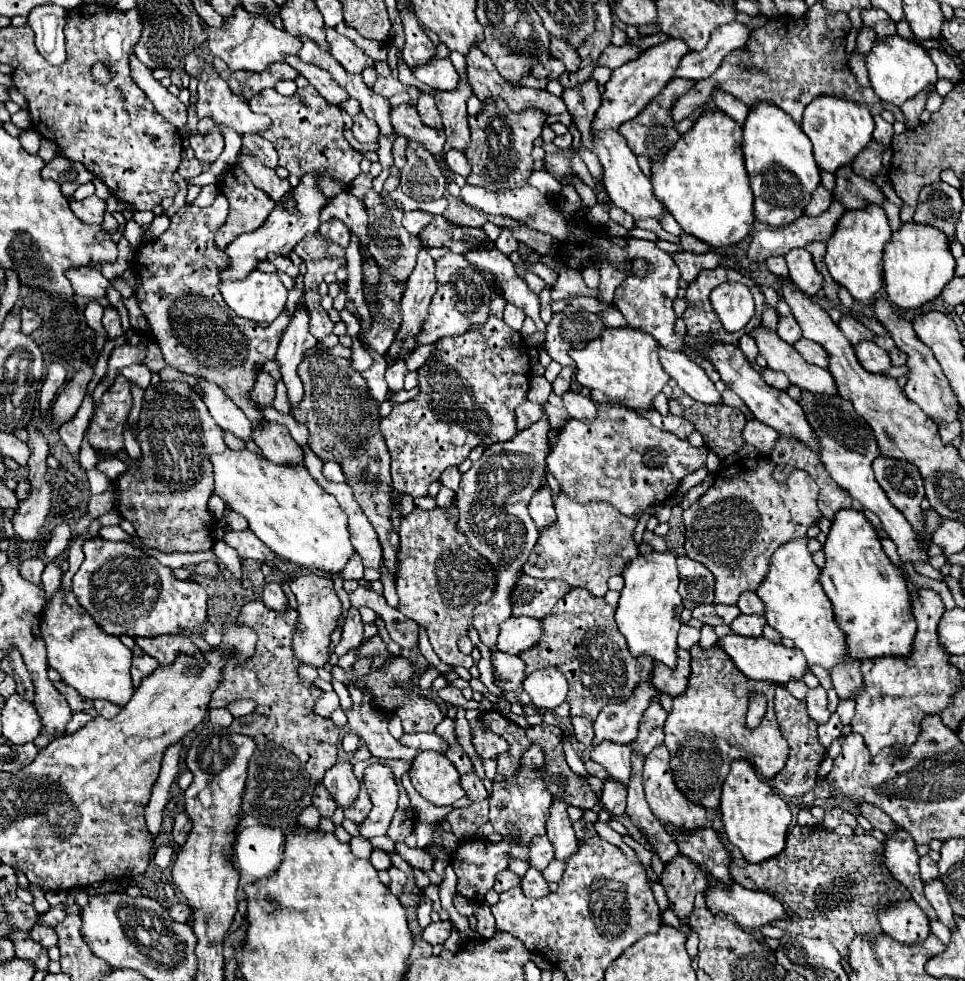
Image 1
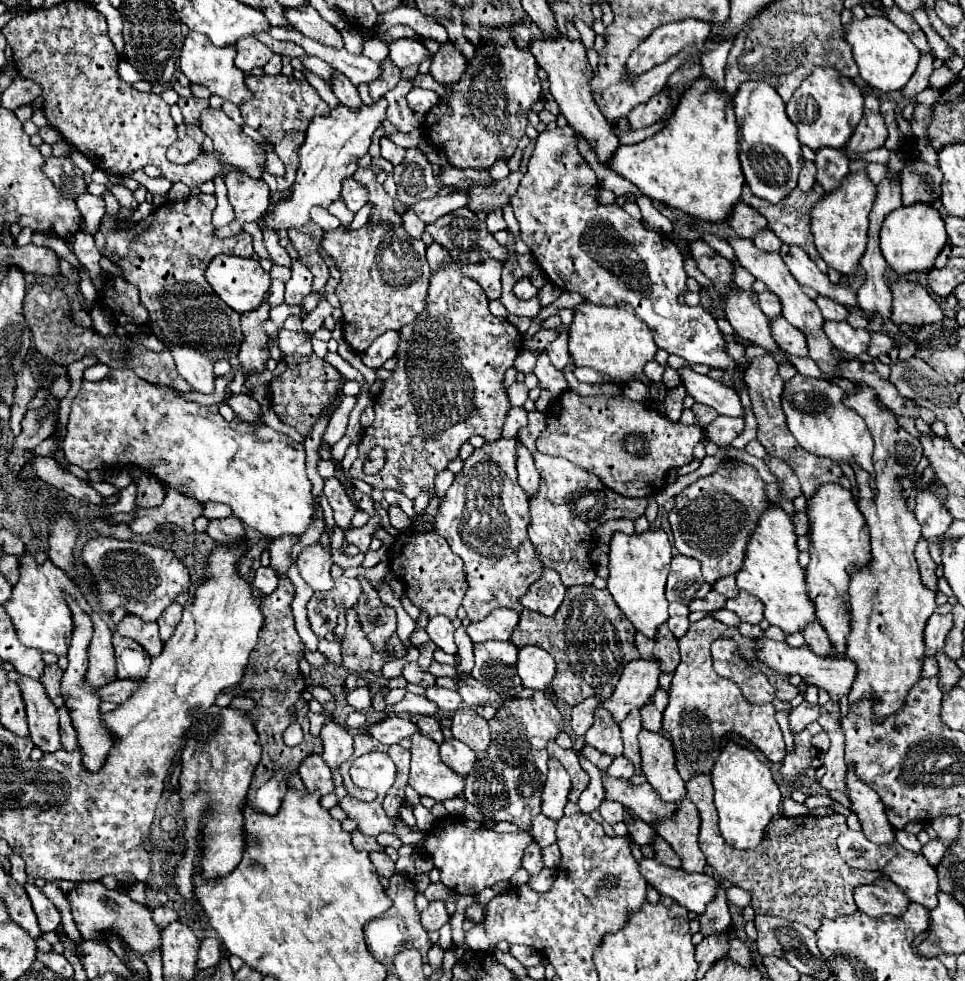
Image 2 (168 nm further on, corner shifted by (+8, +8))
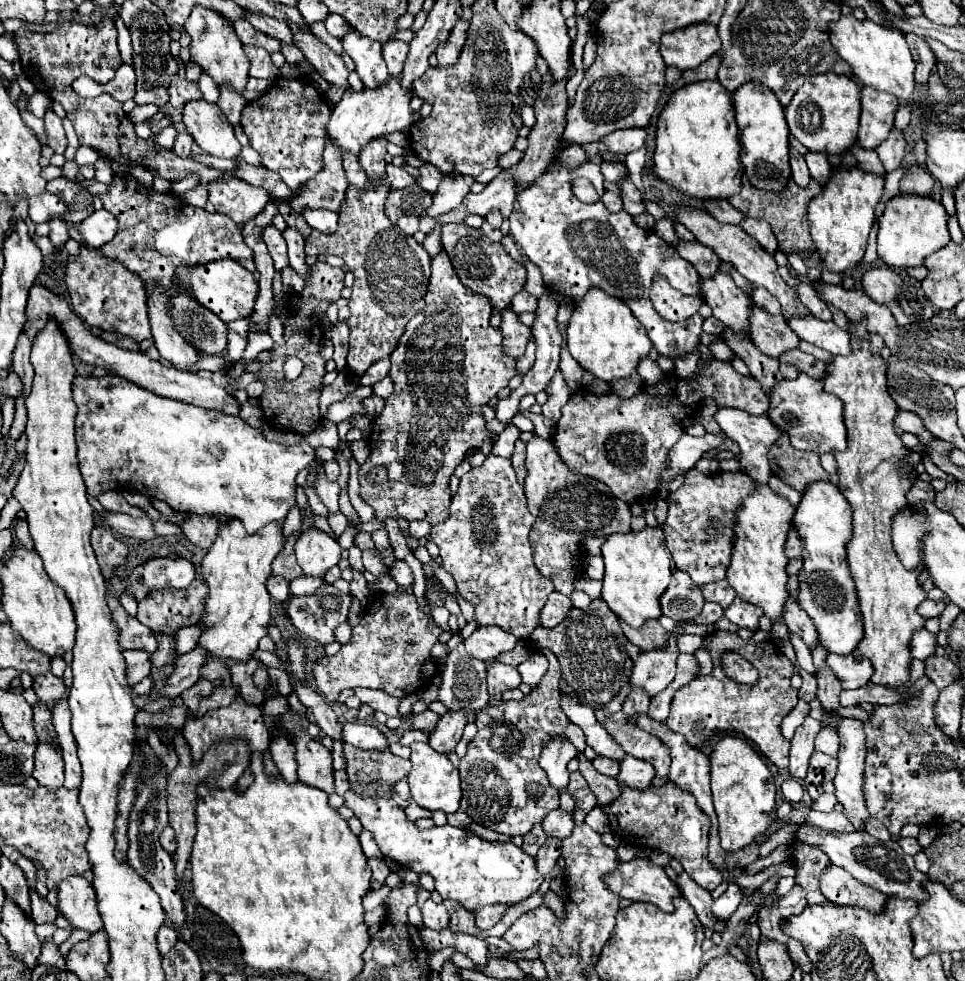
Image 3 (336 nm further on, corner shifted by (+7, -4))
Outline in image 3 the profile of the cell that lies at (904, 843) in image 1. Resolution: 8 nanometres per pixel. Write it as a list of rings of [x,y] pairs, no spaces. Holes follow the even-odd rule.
[[[841,719],[837,733],[839,733],[839,739],[841,739],[841,747],[839,747],[839,755],[837,755],[839,767],[837,767],[837,775],[833,779],[835,795],[837,795],[837,801],[843,803],[845,815],[851,819],[855,829],[863,831],[863,819],[869,817],[865,801],[863,801],[863,761],[865,761],[863,723],[857,721],[857,719]]]

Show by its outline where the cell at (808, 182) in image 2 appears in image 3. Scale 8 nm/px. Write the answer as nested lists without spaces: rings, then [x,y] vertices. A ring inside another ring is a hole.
[[[789,147],[789,165],[791,165],[791,175],[795,181],[799,181],[799,185],[807,185],[811,181],[807,163],[803,159],[803,155],[799,155],[793,147]]]

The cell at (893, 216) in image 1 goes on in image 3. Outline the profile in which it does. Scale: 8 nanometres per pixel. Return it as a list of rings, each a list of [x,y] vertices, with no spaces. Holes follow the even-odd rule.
[[[855,143],[855,145],[851,145],[851,153],[853,153],[853,157],[857,159],[857,163],[859,163],[861,169],[871,171],[871,173],[877,173],[877,175],[883,175],[883,173],[885,173],[885,171],[883,171],[883,165],[881,165],[881,161],[879,161],[879,157],[877,157],[875,151],[861,149],[861,147]]]

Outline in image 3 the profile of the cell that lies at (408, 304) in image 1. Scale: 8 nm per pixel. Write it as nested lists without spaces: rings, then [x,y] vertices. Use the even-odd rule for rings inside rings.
[[[403,215],[399,217],[399,229],[403,229],[407,235],[413,235],[419,229],[419,219],[415,215]]]

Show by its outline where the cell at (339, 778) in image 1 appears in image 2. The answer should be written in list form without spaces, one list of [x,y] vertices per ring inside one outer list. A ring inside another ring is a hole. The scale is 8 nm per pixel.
[[[328,721],[322,731],[322,741],[324,741],[324,753],[322,759],[330,769],[338,769],[350,755],[352,755],[352,735],[346,731],[344,725],[336,721]]]

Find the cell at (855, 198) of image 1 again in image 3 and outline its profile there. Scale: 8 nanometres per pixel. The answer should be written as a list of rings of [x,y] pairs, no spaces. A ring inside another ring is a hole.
[[[807,151],[805,155],[805,161],[807,161],[807,167],[809,167],[809,173],[815,181],[819,181],[821,185],[825,185],[833,173],[829,161],[827,161],[827,155],[825,153],[811,153]]]

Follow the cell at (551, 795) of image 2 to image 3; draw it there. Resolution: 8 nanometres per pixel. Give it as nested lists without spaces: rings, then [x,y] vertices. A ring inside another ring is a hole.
[[[555,735],[549,743],[543,745],[539,755],[539,767],[547,773],[551,785],[555,789],[563,789],[569,783],[567,763],[577,757],[577,749],[565,739]]]

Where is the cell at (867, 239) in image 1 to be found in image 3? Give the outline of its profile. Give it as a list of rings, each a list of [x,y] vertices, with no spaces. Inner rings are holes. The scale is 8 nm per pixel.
[[[857,165],[851,169],[837,167],[823,189],[809,201],[809,231],[823,263],[831,271],[845,271],[865,255],[867,237],[875,221],[875,207],[883,199],[883,183],[883,175],[865,173]]]

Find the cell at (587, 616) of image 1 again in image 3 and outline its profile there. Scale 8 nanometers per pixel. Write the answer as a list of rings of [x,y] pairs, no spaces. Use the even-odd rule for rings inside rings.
[[[603,599],[591,601],[591,605],[585,609],[571,609],[567,619],[553,629],[535,629],[527,639],[527,645],[551,649],[561,663],[567,685],[579,697],[585,697],[589,703],[593,703],[593,707],[609,703],[619,693],[619,689],[631,679],[635,657],[641,653],[641,649],[627,641],[619,629],[617,615]]]

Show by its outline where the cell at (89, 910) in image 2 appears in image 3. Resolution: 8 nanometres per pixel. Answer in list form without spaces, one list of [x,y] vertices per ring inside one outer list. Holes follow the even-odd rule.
[[[67,877],[57,887],[57,907],[61,915],[77,929],[101,931],[103,921],[97,909],[97,897],[93,885],[83,877]]]

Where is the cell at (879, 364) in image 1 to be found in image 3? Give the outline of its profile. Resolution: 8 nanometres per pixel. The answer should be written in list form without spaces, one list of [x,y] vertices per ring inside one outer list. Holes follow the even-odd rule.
[[[813,315],[787,317],[787,325],[797,333],[799,339],[813,343],[831,355],[847,355],[851,351],[849,333],[839,329],[833,321],[821,321]]]

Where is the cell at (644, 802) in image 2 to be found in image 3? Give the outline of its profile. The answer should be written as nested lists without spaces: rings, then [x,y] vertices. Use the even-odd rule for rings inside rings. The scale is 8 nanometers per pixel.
[[[579,753],[577,759],[579,759],[579,773],[585,777],[585,781],[591,787],[591,791],[597,795],[599,805],[607,805],[607,803],[615,801],[619,797],[619,793],[621,793],[617,779],[597,773],[593,763],[583,753]]]

